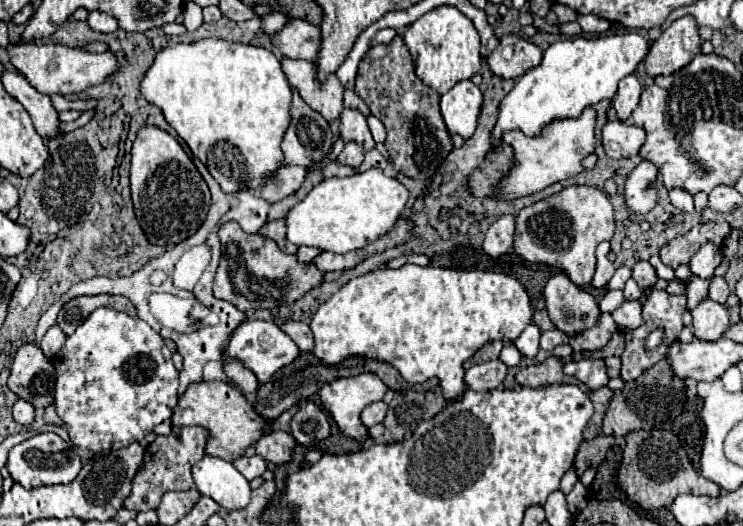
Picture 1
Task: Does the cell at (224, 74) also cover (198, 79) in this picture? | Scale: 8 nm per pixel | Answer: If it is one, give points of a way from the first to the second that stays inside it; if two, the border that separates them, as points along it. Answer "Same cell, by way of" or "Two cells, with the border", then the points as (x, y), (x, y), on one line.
Same cell, by way of (211, 75)

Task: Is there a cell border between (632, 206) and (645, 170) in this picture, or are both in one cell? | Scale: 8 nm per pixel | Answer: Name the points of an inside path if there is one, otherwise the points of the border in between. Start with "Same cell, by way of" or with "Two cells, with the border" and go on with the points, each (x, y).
Same cell, by way of (636, 201), (636, 191)

